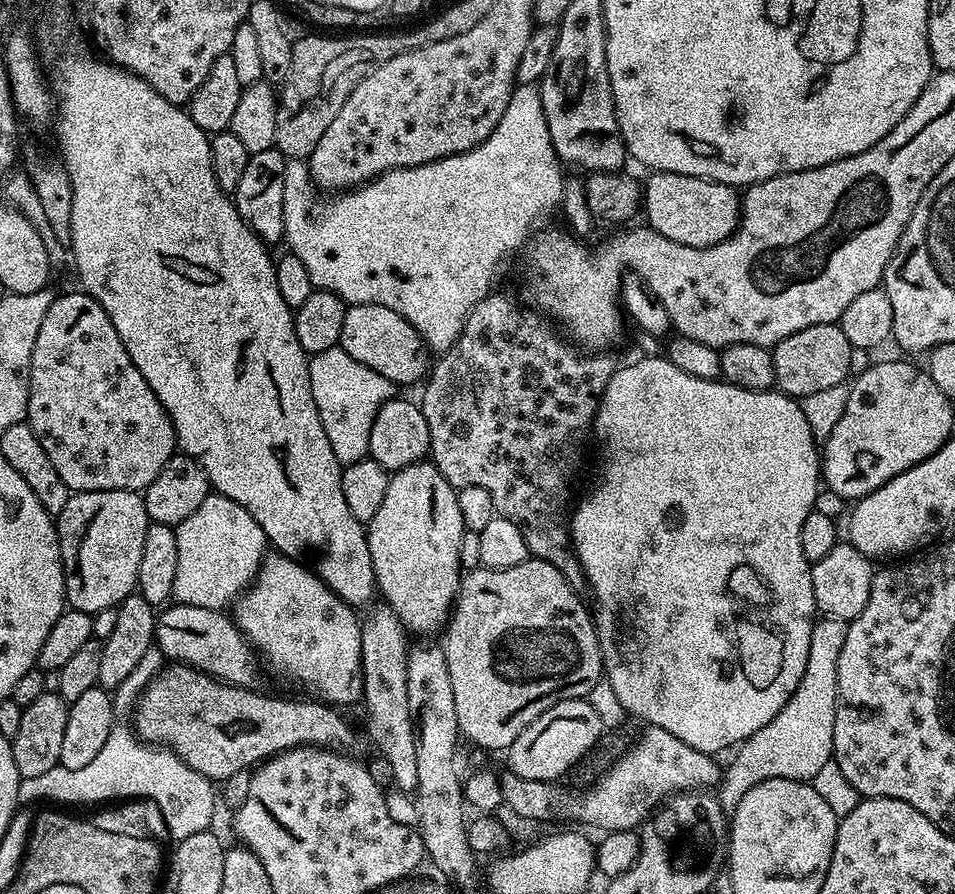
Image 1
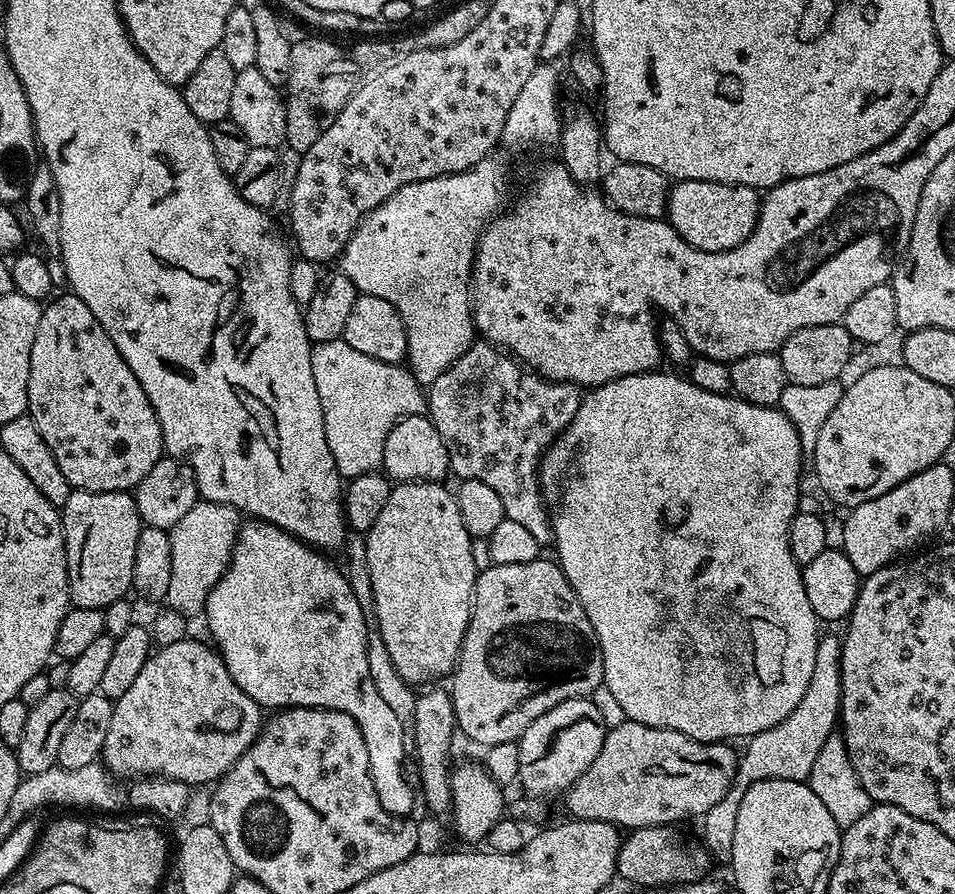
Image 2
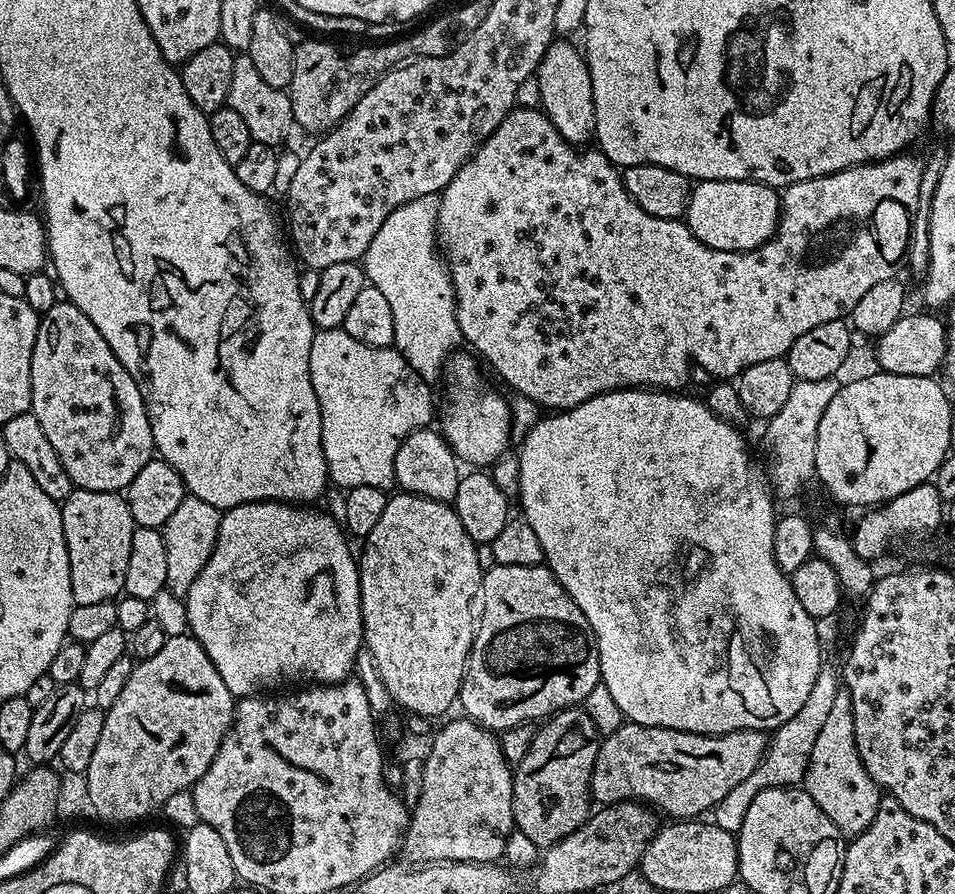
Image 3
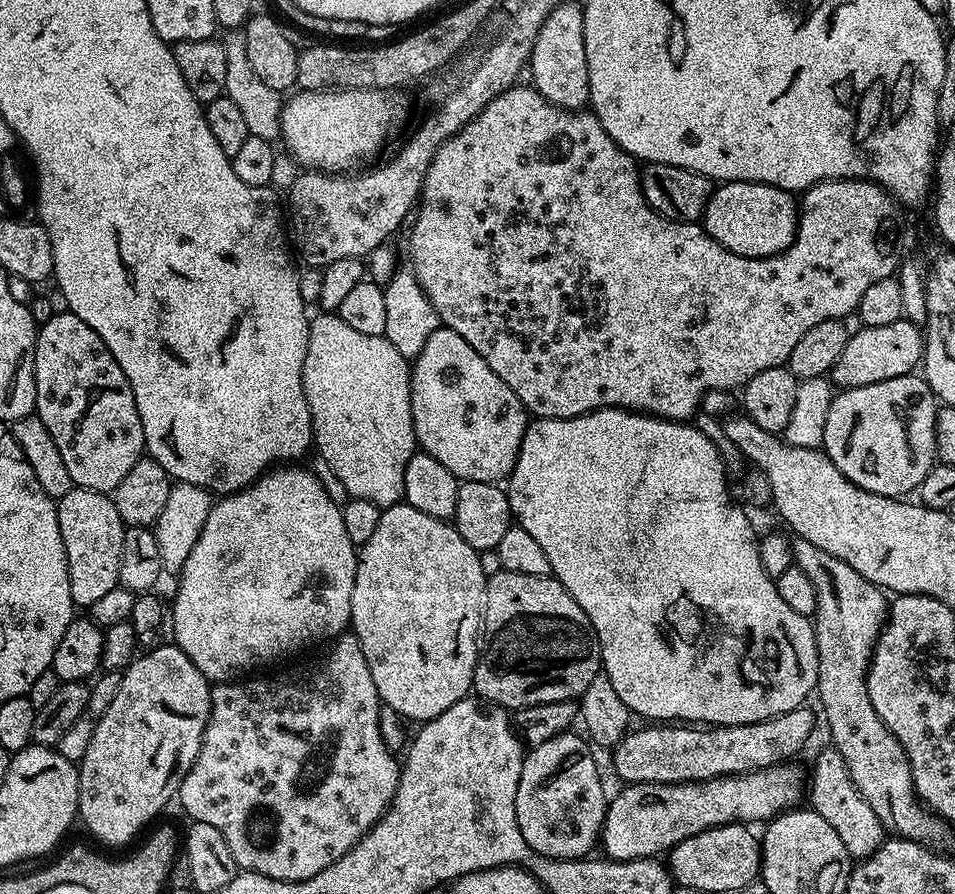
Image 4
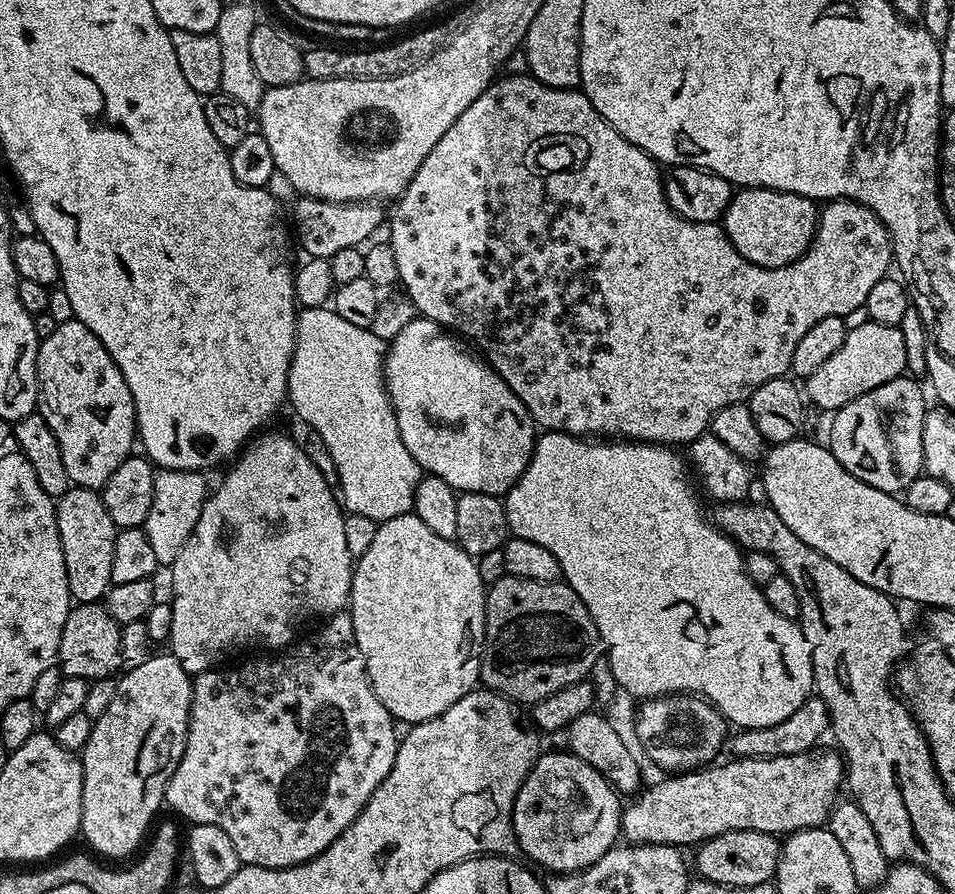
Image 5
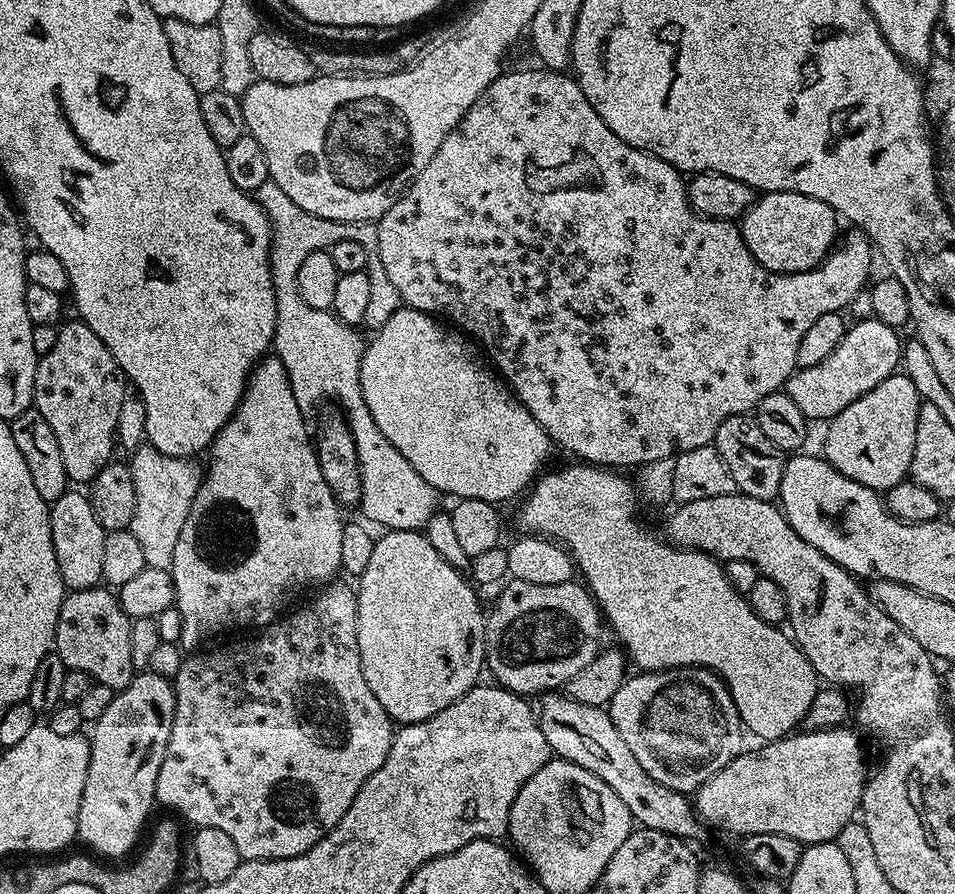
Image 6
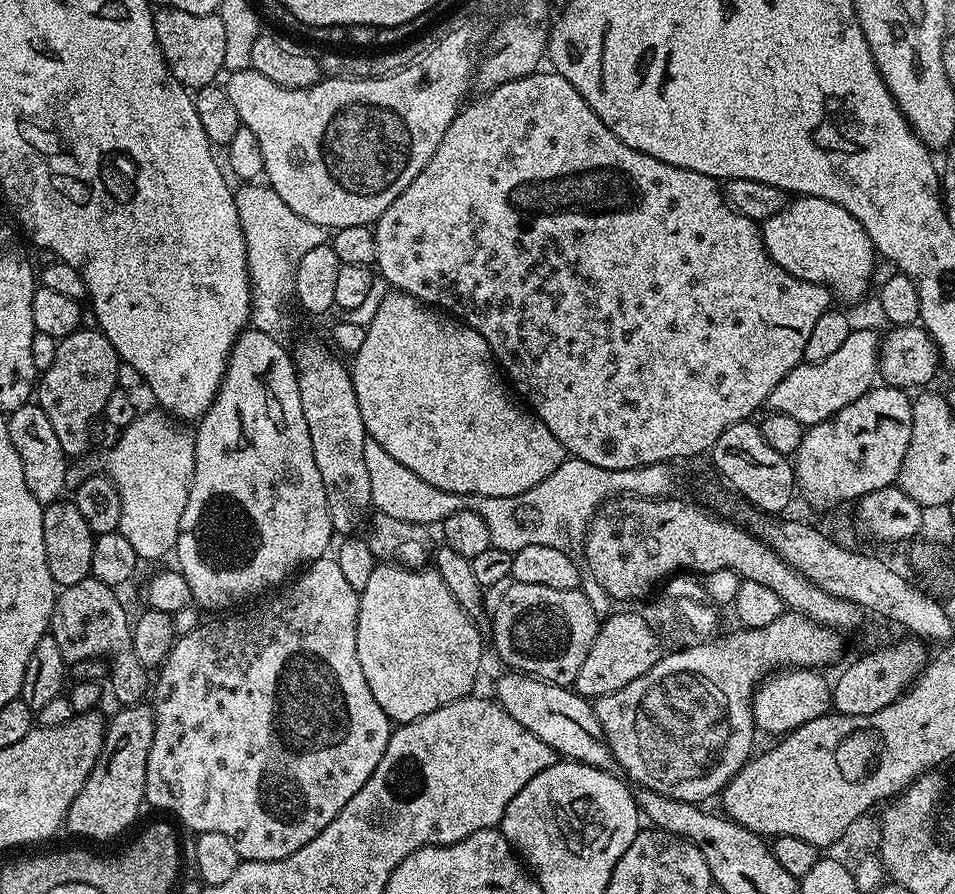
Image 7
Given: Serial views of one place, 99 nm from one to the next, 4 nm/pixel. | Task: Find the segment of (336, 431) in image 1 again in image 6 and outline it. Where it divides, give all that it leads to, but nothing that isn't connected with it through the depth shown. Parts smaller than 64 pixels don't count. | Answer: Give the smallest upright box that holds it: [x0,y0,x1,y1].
[254,179,441,532]

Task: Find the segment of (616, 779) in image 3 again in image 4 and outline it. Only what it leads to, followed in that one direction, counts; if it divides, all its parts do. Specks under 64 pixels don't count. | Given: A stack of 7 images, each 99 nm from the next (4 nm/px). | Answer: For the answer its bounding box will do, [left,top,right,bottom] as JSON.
[612,706,818,785]

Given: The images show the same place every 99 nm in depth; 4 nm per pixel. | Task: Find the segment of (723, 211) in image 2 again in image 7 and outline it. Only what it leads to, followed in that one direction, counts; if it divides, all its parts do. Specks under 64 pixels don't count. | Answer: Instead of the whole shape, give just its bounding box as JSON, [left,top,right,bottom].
[762,196,878,300]

